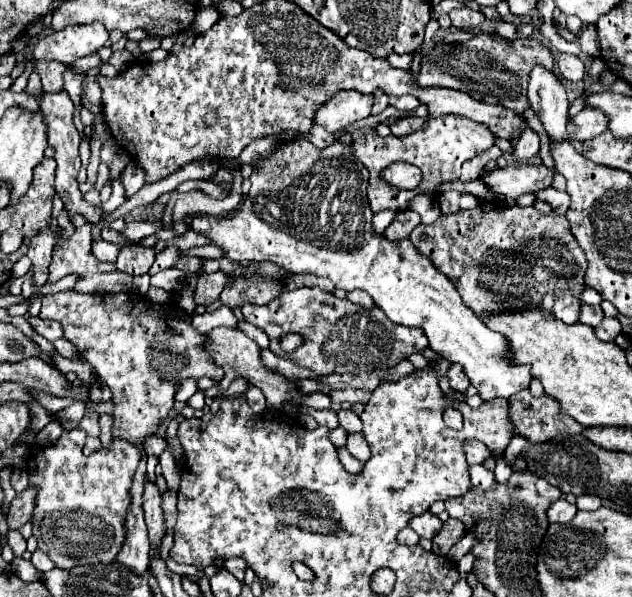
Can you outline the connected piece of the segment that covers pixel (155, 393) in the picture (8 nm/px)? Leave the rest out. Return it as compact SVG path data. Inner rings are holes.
M74 291L54 293L42 297L42 309L40 319L52 319L58 321L64 329L64 337L78 349L80 357L84 357L96 371L96 377L102 385L106 385L112 391L112 403L114 403L114 427L112 437L124 439L140 449L140 467L136 467L136 475L132 477L130 487L130 507L124 523L124 545L118 553L118 561L122 561L128 569L142 575L148 569L148 529L144 523L144 511L142 511L142 493L144 493L144 479L146 479L146 451L142 447L144 439L150 435L156 435L160 423L168 417L168 411L174 407L174 395L176 395L176 383L180 383L186 377L210 377L214 381L222 381L224 371L214 363L214 359L204 351L204 335L198 333L190 325L190 317L168 317L166 305L154 305L146 301L144 297L136 295L136 291L116 293L116 295L80 295Z

